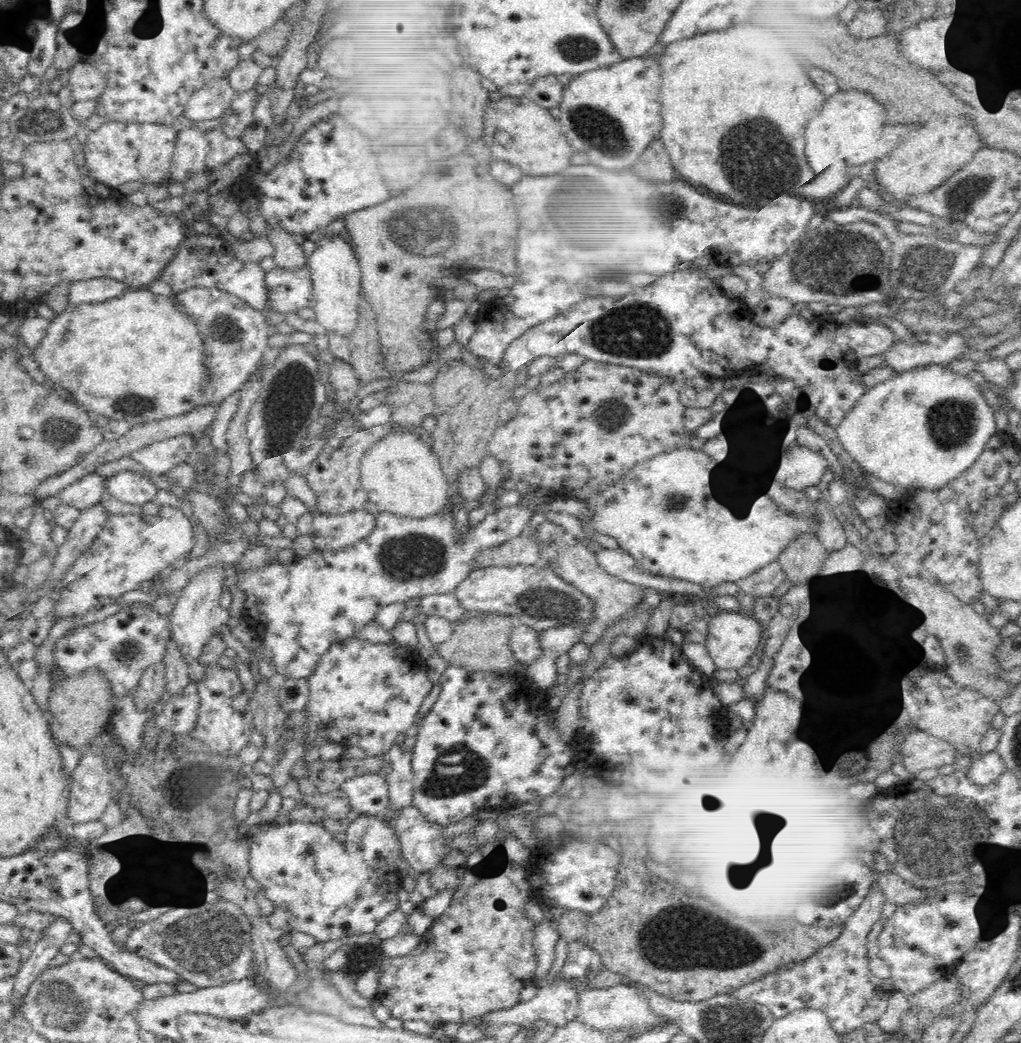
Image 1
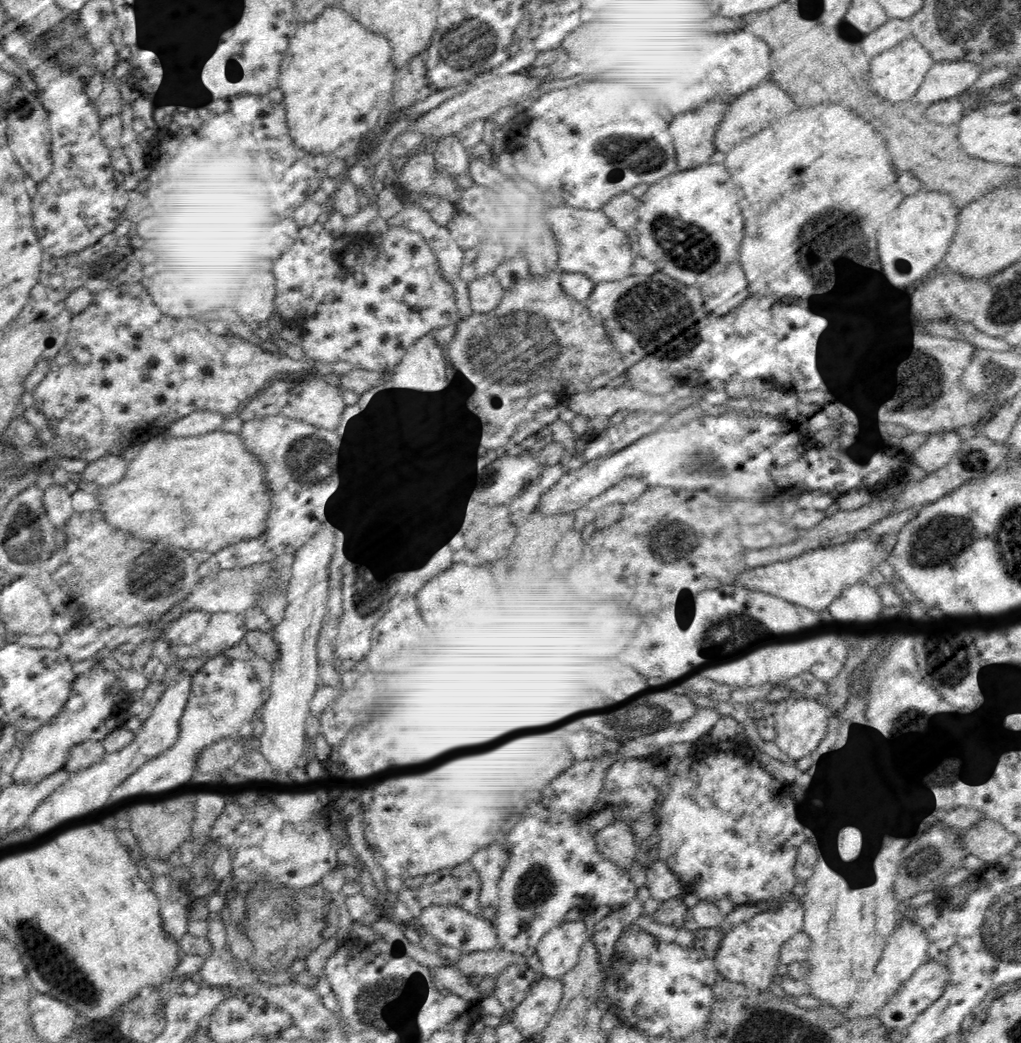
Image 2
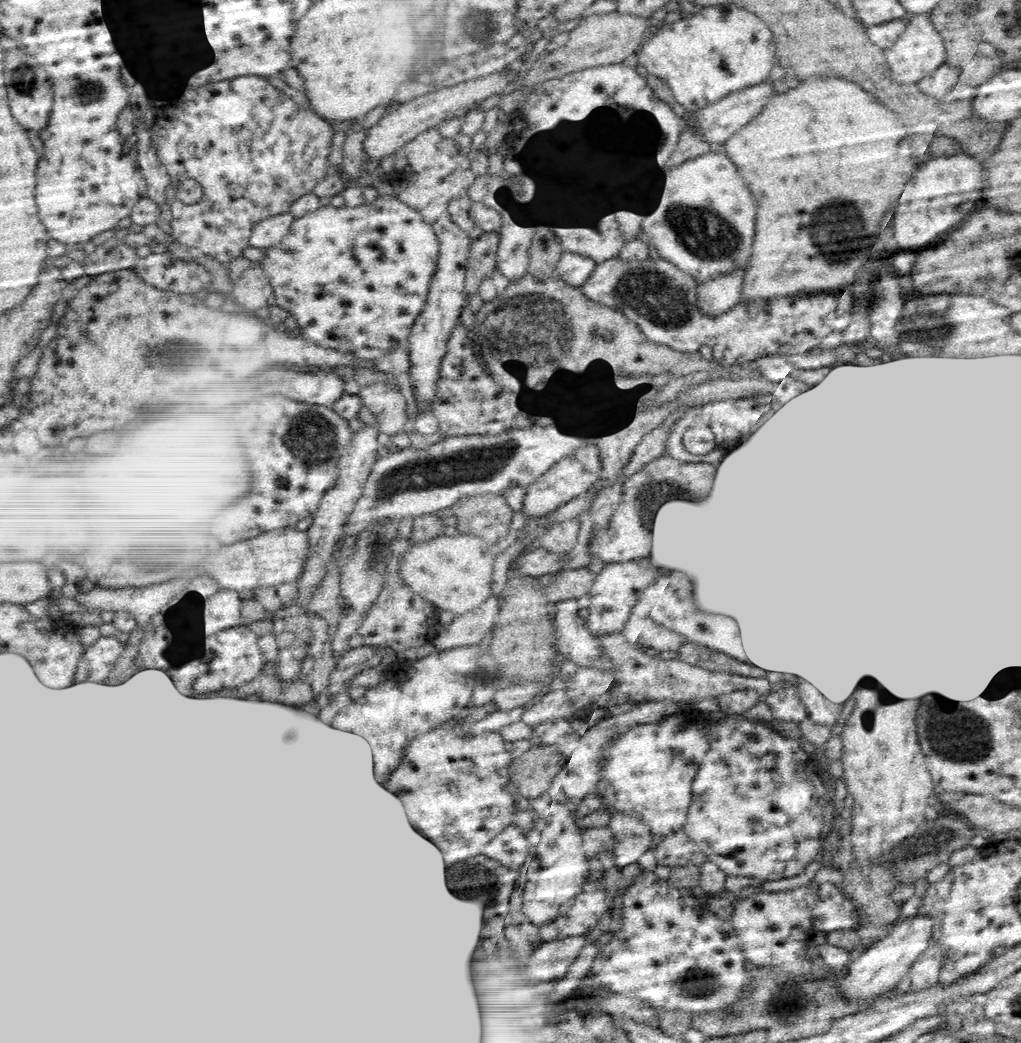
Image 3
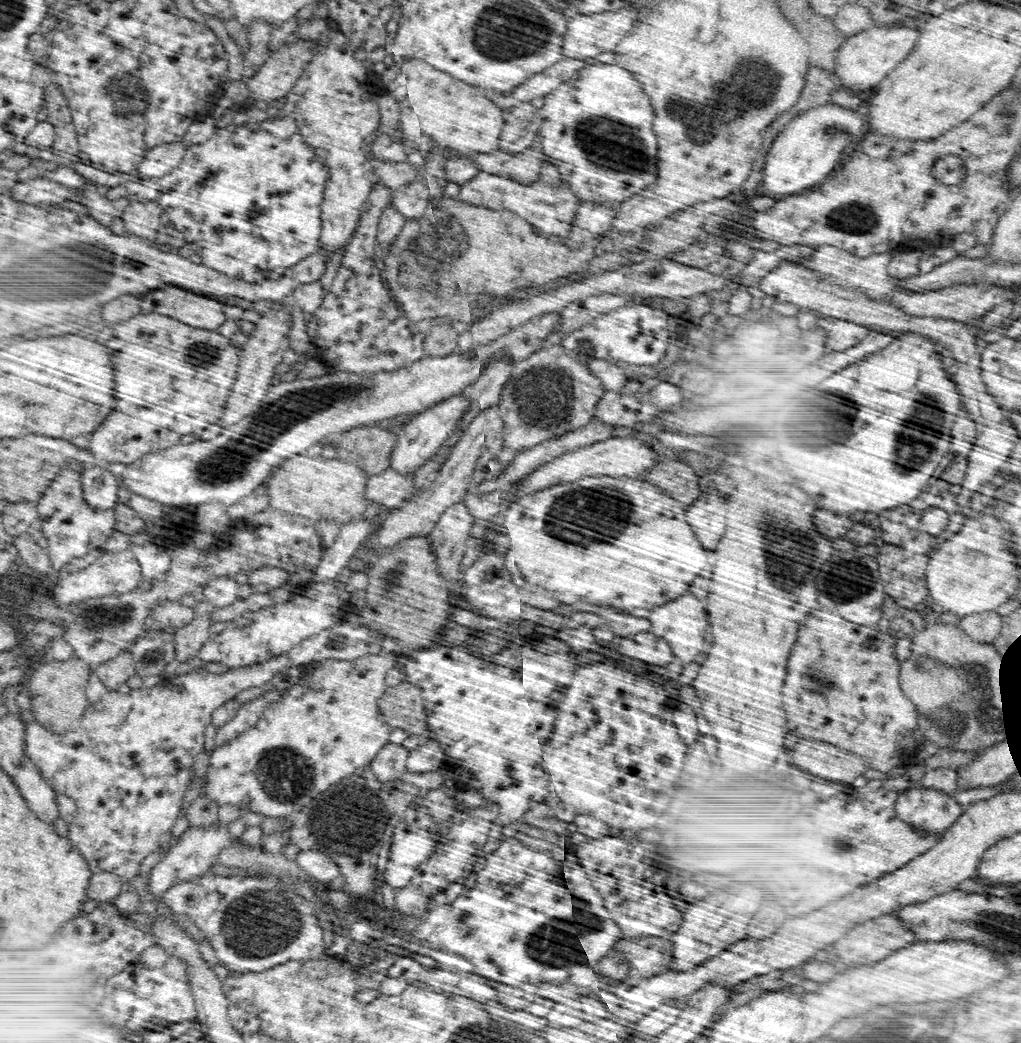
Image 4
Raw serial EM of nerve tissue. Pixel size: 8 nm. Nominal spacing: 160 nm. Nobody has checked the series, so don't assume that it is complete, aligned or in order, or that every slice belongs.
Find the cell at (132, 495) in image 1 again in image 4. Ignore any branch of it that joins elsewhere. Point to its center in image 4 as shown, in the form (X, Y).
(74, 531)

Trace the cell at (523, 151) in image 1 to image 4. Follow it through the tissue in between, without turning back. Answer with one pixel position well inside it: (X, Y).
(457, 116)

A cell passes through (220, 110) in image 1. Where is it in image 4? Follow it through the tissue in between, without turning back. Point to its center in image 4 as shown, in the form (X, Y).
(161, 160)

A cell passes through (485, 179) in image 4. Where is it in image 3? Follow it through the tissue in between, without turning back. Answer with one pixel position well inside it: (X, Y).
(663, 300)

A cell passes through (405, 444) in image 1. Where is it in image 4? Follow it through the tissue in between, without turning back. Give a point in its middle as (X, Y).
(320, 490)

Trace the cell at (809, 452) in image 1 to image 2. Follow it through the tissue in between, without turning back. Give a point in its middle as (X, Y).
(857, 613)

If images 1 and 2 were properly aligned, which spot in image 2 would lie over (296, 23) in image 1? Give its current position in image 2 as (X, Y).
(370, 148)

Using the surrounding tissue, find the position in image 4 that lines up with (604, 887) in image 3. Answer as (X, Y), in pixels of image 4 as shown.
(467, 851)

